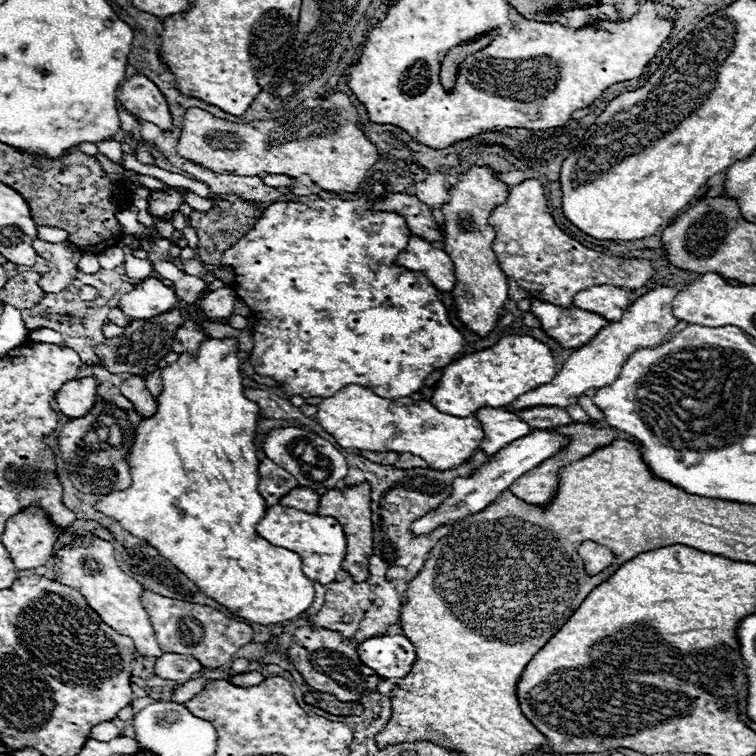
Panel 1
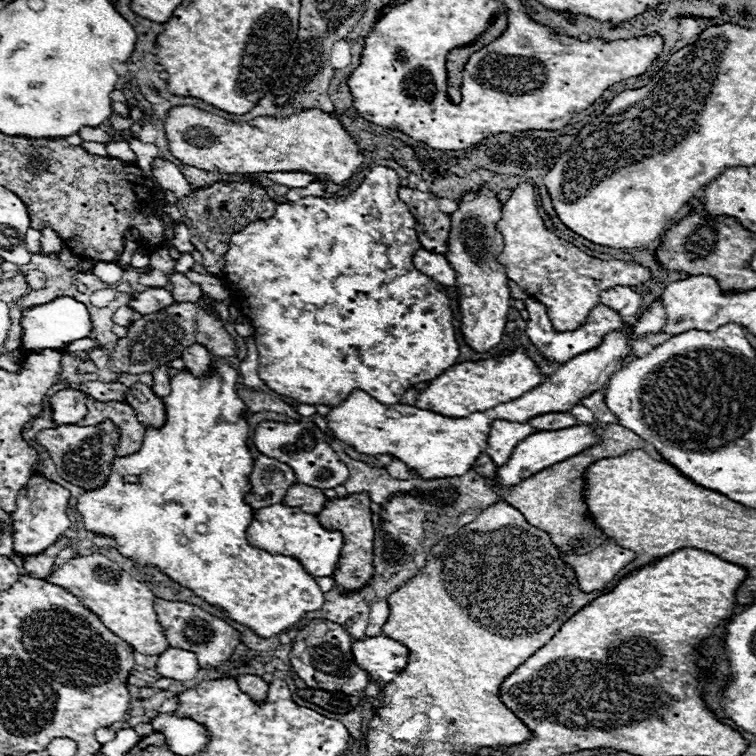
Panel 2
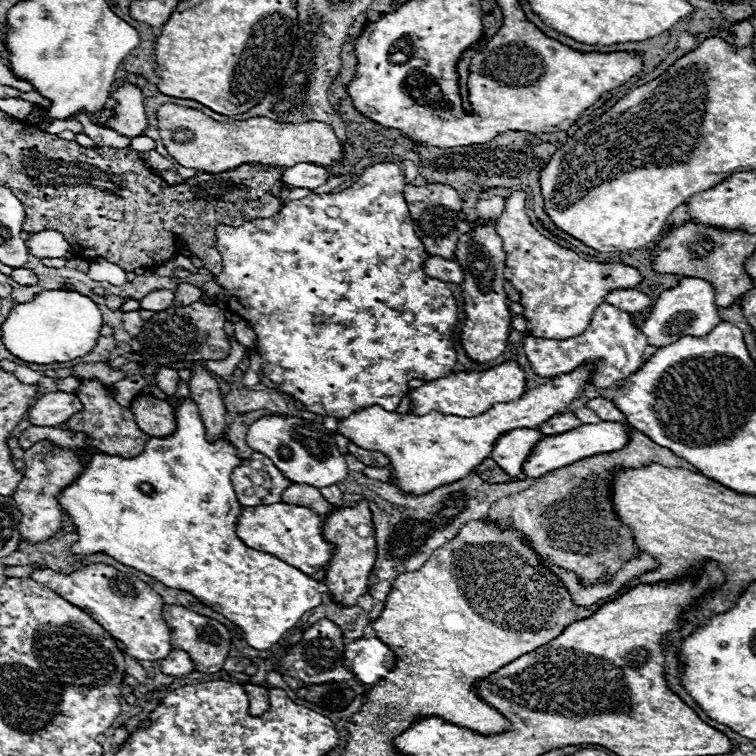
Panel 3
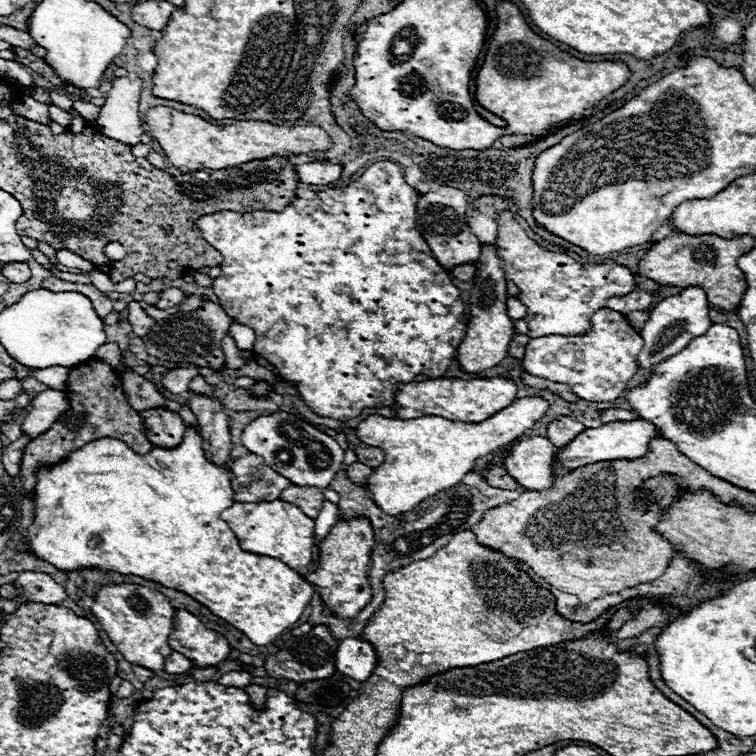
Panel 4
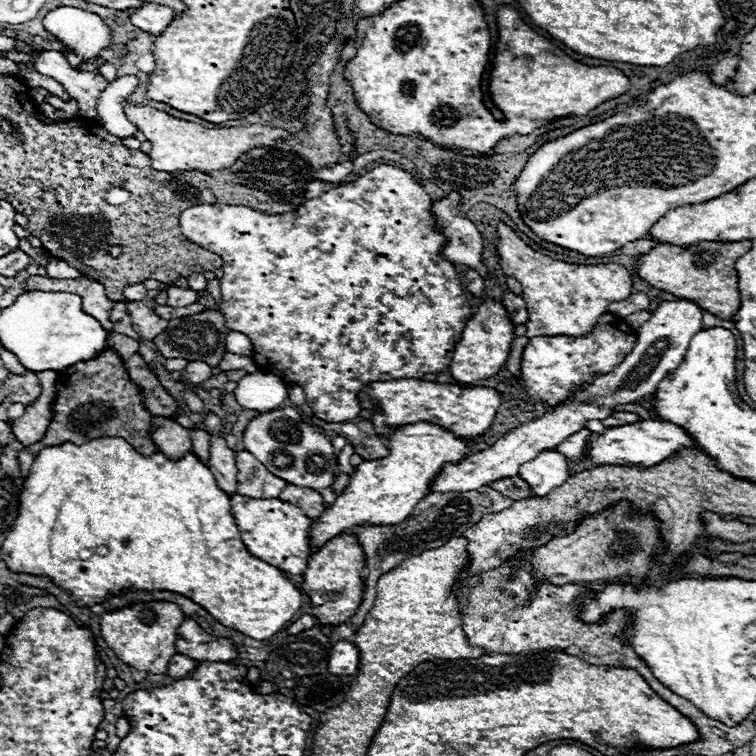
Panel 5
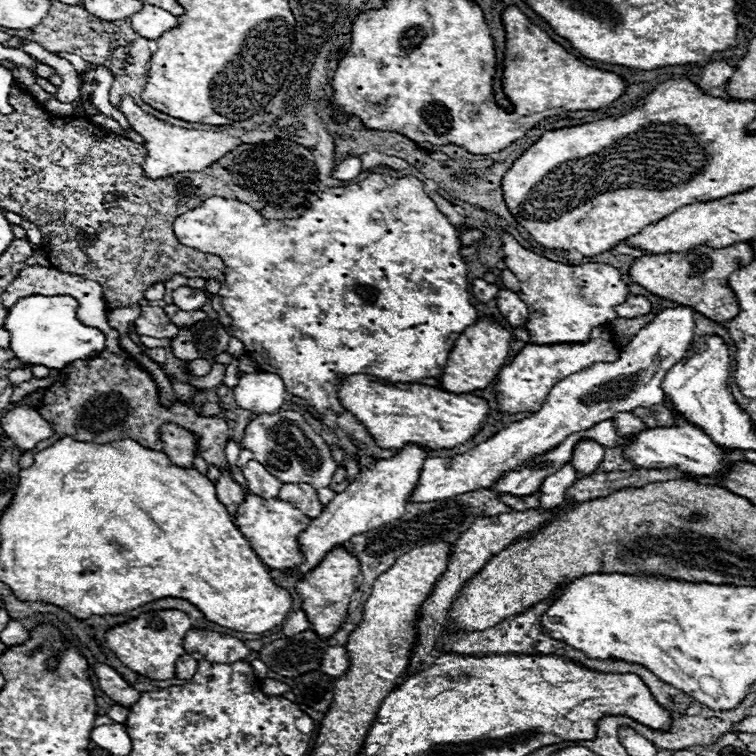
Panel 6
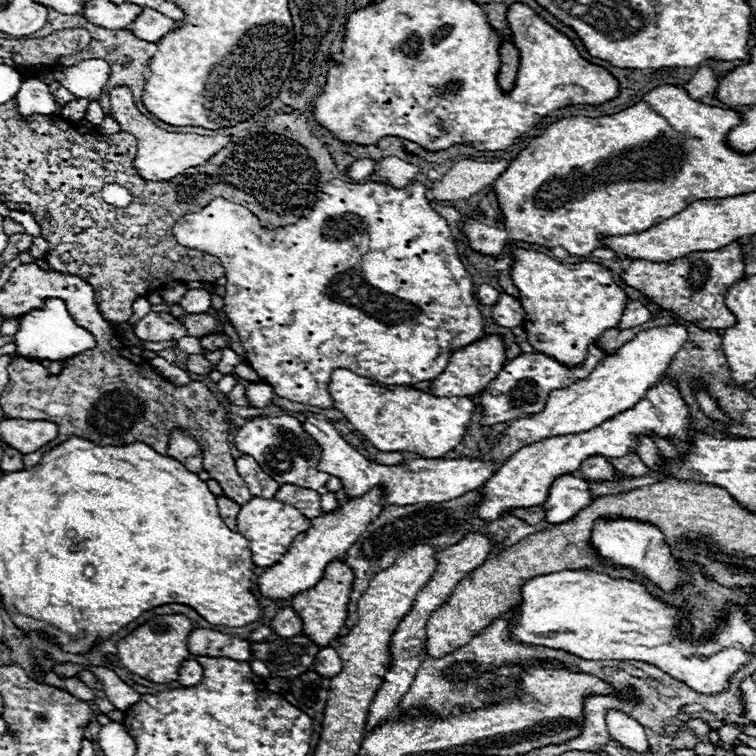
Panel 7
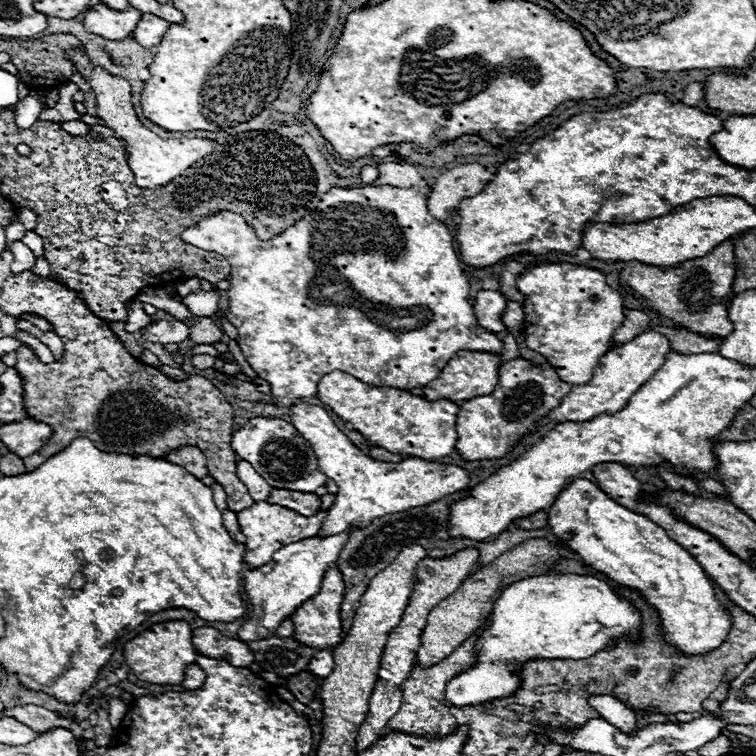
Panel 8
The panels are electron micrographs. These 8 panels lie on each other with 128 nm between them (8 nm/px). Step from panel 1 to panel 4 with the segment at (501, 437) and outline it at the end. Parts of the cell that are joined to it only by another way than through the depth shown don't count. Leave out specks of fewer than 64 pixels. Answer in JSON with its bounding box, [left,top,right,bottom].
[504,436,554,490]

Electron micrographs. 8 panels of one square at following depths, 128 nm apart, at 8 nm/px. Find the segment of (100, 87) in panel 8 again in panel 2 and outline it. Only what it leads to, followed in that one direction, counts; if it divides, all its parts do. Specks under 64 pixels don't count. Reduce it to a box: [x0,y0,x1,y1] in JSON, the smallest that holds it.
[166,106,364,184]

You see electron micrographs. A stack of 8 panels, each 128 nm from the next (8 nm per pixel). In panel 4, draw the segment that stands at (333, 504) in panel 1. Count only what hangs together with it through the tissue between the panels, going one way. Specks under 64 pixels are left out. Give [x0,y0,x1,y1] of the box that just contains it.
[308,516,376,618]

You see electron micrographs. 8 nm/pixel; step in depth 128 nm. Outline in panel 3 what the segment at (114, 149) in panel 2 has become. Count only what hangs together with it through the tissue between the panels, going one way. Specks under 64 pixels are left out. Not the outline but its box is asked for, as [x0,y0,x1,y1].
[74,114,130,148]

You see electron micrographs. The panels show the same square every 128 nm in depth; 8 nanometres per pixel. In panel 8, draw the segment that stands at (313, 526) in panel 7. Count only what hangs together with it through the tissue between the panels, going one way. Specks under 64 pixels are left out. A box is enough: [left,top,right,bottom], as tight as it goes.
[238,530,350,642]

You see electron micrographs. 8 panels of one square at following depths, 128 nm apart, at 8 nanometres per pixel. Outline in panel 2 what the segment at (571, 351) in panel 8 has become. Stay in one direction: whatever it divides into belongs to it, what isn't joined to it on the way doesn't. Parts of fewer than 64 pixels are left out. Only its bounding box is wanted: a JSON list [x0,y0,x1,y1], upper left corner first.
[496,182,652,332]

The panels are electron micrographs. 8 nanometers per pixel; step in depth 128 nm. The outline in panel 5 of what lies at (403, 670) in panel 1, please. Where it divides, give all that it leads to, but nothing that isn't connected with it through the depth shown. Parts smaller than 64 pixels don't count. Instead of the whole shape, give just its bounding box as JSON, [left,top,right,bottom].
[328,640,360,676]

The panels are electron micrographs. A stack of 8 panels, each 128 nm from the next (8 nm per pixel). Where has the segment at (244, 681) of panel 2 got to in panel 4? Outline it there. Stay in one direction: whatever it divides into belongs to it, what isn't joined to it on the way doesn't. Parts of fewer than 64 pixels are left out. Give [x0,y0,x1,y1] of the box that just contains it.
[246,686,266,708]

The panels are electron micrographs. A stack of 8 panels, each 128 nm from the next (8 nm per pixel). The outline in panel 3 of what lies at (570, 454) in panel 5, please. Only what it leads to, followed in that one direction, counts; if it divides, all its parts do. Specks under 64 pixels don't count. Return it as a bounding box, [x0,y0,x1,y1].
[538,412,582,436]

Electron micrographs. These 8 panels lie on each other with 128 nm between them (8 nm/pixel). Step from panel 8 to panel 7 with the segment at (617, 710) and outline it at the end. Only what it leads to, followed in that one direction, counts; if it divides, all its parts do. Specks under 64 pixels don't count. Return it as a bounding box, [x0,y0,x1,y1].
[606,710,650,752]

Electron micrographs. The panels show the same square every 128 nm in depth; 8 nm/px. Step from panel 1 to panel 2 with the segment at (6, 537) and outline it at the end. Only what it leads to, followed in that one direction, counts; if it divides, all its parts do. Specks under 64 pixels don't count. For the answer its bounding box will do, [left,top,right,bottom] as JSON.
[12,476,70,558]

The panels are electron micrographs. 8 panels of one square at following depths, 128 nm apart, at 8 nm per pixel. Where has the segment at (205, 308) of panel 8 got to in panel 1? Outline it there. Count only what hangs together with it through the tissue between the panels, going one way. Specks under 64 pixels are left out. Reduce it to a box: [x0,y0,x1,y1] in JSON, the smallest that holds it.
[118,278,178,320]

